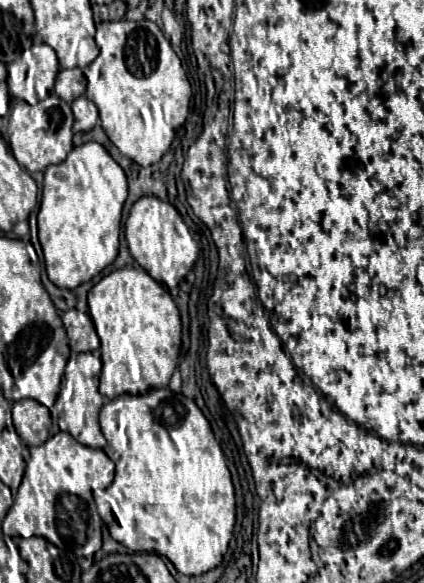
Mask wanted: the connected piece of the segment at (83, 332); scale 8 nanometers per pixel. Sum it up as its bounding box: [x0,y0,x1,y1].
[63,310,99,352]

